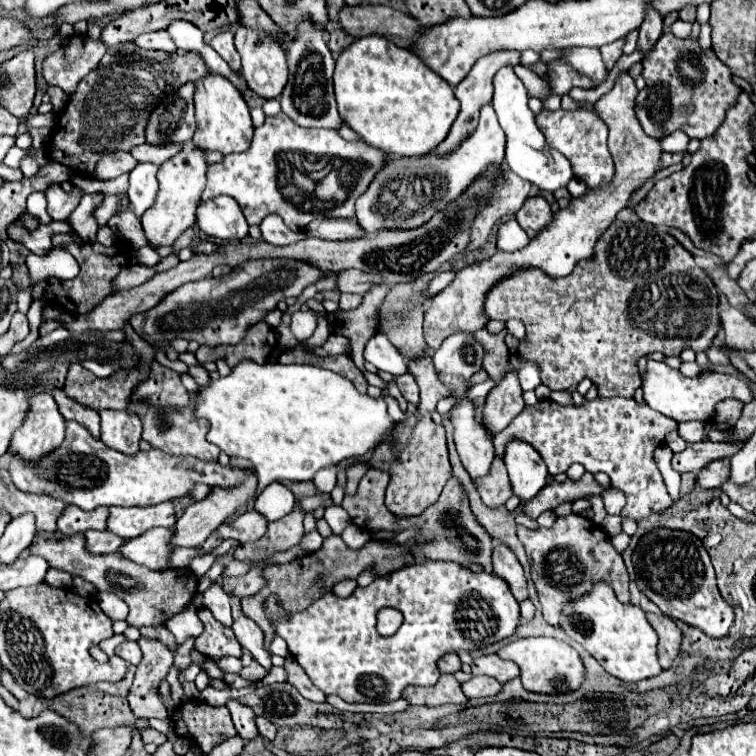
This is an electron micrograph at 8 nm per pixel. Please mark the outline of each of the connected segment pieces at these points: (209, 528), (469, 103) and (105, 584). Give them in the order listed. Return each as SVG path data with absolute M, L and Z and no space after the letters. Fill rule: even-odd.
M246 471L246 473L248 473L248 479L246 479L240 487L236 487L236 489L232 489L232 491L228 491L228 489L218 489L218 487L216 487L208 499L192 503L192 505L184 511L184 515L176 521L176 525L174 525L174 529L172 529L170 545L172 545L172 547L196 547L196 545L202 545L204 539L206 539L228 515L232 515L240 505L252 501L252 495L256 493L258 481L256 481L256 475L254 475L252 471Z
M494 51L494 53L484 55L482 59L476 61L476 65L466 75L466 79L456 87L456 99L462 103L460 115L456 117L456 121L454 121L448 137L444 139L444 143L440 147L436 147L436 151L432 151L432 155L444 155L444 151L450 151L452 147L456 147L456 143L460 143L460 139L464 139L464 135L468 135L468 131L472 131L472 127L476 127L476 115L480 111L480 103L488 103L492 99L492 77L496 75L496 71L500 67L518 65L518 63L520 63L518 51Z
M36 535L30 543L32 555L42 555L50 567L68 571L70 575L78 575L92 583L98 591L108 591L118 595L126 605L130 607L130 613L126 617L126 623L132 627L158 627L166 625L168 619L182 613L192 597L196 595L198 577L190 569L164 569L164 571L152 571L136 563L128 563L128 559L122 559L120 553L112 555L92 555L84 547L84 535L72 535L72 537L42 537Z

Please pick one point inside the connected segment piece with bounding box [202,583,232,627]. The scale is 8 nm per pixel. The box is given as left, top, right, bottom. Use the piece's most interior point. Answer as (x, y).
(216, 601)

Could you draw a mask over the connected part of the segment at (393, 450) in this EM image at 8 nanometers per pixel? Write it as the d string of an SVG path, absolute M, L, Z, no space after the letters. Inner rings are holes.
M418 411L410 413L408 419L396 425L394 431L396 443L392 447L378 447L368 459L368 467L382 469L390 473L390 483L386 489L386 507L396 517L414 517L422 515L436 499L440 497L446 481L450 479L450 461L444 427L434 425L430 415L420 415Z

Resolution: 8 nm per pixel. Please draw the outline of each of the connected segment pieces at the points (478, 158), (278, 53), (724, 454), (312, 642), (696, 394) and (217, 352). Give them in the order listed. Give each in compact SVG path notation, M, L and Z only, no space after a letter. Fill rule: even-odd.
M492 105L488 115L480 115L476 131L472 131L456 149L446 157L392 157L376 173L368 189L356 201L356 219L366 233L380 229L414 229L422 227L436 211L454 203L476 177L484 175L492 167L504 161L506 135L496 119Z
M238 27L234 41L242 57L242 77L246 79L248 87L264 99L278 97L284 91L284 85L288 81L288 63L282 47L276 41L268 39L268 35L260 35L260 31L250 31L246 27Z
M700 441L694 445L688 445L682 453L676 453L672 457L672 469L678 473L698 473L704 469L710 461L716 459L730 459L744 447L744 441L734 441L734 443L712 443L712 441Z
M428 559L416 561L414 565L378 577L368 587L358 587L348 599L340 599L334 593L328 593L314 601L306 611L290 613L284 611L274 595L270 595L264 603L264 609L266 617L274 623L274 633L288 643L290 653L306 671L310 681L326 695L340 695L346 703L390 703L400 699L402 691L408 685L432 687L440 677L440 657L444 657L446 653L474 651L498 643L510 637L520 623L518 603L516 599L512 599L508 585L500 577L486 575L484 571L472 573L458 563ZM382 607L398 609L404 615L404 625L390 637L382 637L376 631L376 613Z
M648 361L646 369L640 371L642 377L642 393L644 401L658 413L662 413L668 419L674 419L678 423L682 421L708 421L716 415L716 403L724 399L738 399L742 403L750 403L754 399L754 393L738 375L720 375L720 373L706 373L696 379L684 377L678 369L668 367L662 361Z
M256 323L248 329L246 337L238 345L220 345L220 347L200 347L196 357L200 363L224 359L228 367L236 367L244 359L252 359L254 363L264 363L268 355L274 351L274 329L266 323Z

